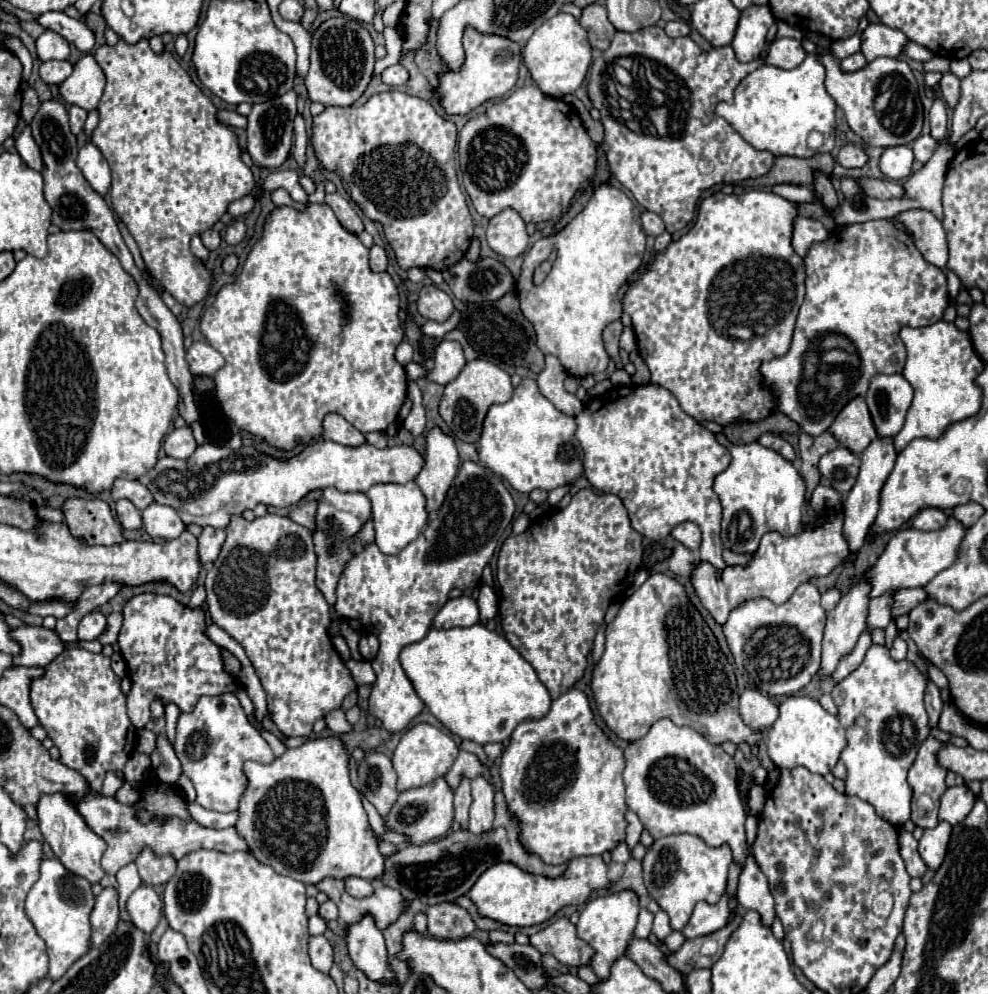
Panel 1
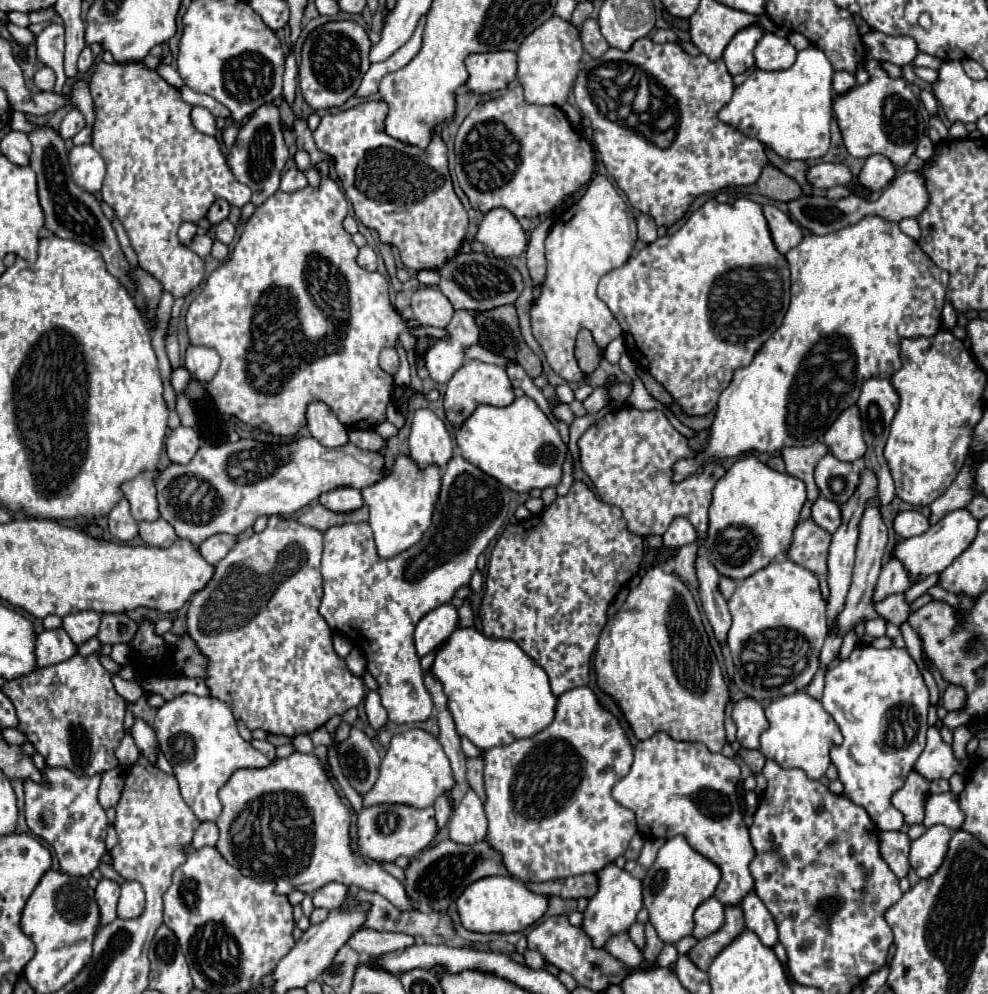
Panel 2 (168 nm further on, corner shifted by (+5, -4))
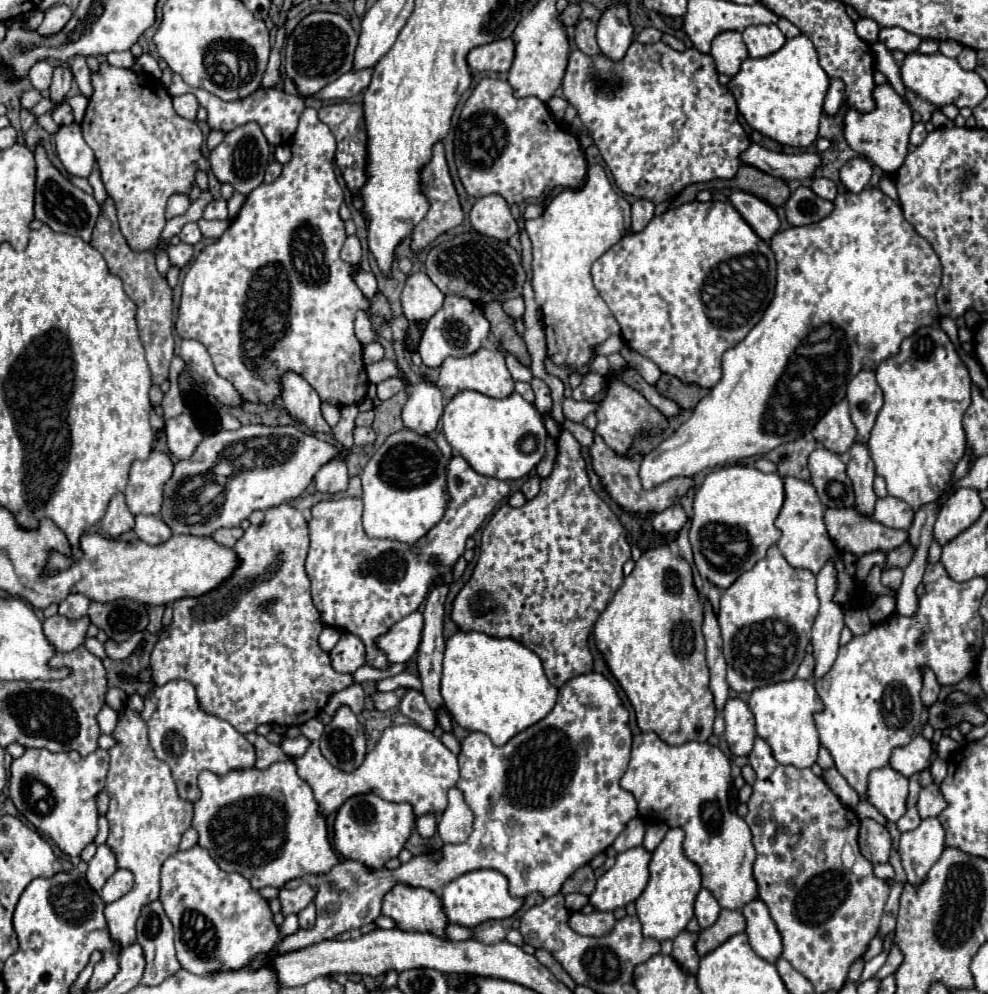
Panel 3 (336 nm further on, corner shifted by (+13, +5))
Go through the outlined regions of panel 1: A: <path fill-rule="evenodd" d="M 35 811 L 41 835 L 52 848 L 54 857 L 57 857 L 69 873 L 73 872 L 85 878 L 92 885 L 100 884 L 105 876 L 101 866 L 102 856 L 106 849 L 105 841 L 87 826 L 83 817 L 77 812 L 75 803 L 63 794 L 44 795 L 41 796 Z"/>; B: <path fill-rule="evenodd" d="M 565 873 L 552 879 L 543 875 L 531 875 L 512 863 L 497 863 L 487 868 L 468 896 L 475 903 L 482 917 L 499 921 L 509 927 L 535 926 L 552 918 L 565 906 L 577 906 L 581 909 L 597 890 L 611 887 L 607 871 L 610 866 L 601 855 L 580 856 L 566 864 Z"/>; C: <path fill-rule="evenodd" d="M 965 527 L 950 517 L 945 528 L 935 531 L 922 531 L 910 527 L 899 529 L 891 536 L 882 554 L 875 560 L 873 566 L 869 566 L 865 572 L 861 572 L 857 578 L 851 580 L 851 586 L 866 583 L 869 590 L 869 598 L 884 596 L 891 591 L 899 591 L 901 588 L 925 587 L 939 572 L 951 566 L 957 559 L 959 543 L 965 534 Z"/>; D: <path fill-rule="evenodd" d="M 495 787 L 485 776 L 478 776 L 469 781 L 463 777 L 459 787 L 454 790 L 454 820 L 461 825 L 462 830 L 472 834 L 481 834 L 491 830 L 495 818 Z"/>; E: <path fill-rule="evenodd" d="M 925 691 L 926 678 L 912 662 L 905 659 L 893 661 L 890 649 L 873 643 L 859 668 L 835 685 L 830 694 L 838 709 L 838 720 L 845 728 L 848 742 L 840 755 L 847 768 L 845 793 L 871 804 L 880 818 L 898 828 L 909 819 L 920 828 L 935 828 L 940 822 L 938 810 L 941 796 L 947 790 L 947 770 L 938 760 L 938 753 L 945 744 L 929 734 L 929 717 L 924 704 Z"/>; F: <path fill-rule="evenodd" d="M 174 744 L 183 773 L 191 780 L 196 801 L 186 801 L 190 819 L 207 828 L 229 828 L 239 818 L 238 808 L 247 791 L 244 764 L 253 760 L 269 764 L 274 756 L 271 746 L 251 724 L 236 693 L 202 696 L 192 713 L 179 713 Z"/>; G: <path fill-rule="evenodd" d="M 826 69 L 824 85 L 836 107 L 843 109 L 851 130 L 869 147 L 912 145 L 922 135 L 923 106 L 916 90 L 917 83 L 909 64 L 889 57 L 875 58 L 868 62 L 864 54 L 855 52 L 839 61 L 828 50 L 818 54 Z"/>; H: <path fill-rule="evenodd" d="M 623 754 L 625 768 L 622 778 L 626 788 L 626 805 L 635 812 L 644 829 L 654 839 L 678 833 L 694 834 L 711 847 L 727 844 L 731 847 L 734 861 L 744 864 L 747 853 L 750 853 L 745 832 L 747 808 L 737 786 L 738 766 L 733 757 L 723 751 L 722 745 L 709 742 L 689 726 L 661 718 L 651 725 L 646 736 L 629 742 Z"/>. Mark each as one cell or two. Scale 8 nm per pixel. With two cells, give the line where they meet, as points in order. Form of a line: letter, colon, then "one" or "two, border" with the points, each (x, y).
A: one
B: one
C: one
D: two, border (470, 781), (471, 803), (468, 809), (467, 829)
E: two, border (929, 734), (918, 747), (907, 773), (907, 781), (912, 792), (910, 818)
F: two, border (195, 801), (207, 809), (223, 812), (237, 811)
G: two, border (840, 61), (839, 66), (844, 71), (855, 71), (868, 63)
H: one

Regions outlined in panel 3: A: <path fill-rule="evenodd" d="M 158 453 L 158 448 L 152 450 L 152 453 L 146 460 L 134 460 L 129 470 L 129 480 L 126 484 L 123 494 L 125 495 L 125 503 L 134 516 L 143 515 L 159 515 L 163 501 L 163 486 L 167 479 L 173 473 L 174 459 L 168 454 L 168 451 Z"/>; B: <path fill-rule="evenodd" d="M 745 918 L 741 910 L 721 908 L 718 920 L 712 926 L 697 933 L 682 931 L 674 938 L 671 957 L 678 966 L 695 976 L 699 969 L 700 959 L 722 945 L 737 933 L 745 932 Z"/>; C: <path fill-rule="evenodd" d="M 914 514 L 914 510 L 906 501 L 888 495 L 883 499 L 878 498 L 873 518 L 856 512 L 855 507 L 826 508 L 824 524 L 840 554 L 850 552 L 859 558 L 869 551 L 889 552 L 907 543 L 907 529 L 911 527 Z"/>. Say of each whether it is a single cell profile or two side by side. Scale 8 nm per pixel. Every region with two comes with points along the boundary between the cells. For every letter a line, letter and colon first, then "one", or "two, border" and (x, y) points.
A: one
B: two, border (698, 932), (694, 939), (694, 949), (701, 957)
C: two, border (872, 520), (892, 528), (902, 528), (906, 531)

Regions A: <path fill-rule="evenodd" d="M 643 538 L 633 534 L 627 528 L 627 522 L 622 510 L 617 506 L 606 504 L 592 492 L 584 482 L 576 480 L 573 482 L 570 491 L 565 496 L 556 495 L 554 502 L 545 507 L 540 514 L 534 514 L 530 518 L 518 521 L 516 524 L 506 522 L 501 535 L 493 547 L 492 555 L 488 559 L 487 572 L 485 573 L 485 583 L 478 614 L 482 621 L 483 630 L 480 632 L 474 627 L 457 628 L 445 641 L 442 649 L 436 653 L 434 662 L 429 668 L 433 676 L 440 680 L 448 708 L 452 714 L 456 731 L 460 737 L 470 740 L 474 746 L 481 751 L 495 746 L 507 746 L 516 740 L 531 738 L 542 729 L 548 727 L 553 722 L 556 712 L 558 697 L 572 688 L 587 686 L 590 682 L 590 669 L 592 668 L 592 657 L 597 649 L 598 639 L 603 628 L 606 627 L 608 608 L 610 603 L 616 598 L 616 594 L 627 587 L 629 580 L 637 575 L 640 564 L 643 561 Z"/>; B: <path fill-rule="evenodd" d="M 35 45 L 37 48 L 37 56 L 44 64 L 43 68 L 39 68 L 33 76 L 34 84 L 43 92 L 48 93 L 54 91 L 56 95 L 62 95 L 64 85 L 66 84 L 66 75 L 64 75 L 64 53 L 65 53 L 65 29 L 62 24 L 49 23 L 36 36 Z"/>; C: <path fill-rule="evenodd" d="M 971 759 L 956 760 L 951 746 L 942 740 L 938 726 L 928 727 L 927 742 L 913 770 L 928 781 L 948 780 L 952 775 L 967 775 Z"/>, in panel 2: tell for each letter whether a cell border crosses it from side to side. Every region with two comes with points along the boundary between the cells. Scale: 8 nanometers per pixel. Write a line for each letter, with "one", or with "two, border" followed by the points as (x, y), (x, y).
A: two, border (481, 632), (490, 637), (511, 639), (542, 668), (548, 678), (551, 691), (557, 697)
B: two, border (44, 65), (47, 65), (55, 73), (53, 90)
C: one

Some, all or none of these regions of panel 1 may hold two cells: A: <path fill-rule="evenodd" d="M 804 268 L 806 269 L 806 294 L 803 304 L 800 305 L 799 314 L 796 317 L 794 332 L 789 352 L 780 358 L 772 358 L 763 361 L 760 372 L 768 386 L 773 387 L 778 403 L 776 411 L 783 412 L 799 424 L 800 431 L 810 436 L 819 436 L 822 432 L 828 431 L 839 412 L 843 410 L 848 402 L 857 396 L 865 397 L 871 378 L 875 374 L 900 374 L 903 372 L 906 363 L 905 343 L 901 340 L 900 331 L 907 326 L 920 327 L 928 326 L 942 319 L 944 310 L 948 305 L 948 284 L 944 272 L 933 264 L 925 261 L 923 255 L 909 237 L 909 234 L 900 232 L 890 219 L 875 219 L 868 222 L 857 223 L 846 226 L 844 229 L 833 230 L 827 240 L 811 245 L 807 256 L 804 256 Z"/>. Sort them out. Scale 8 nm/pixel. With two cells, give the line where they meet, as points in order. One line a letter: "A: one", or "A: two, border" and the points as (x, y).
A: one

